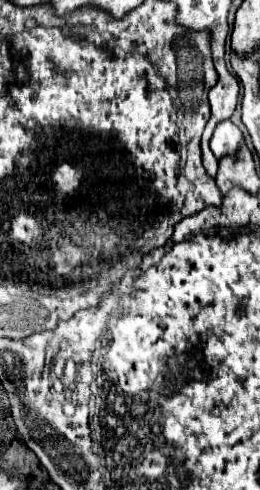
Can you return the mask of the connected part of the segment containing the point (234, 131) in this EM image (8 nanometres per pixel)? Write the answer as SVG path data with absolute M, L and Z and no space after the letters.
M221 121L213 133L211 151L215 153L217 159L221 159L223 155L233 155L239 149L241 137L243 135L237 125L233 125L231 121Z

